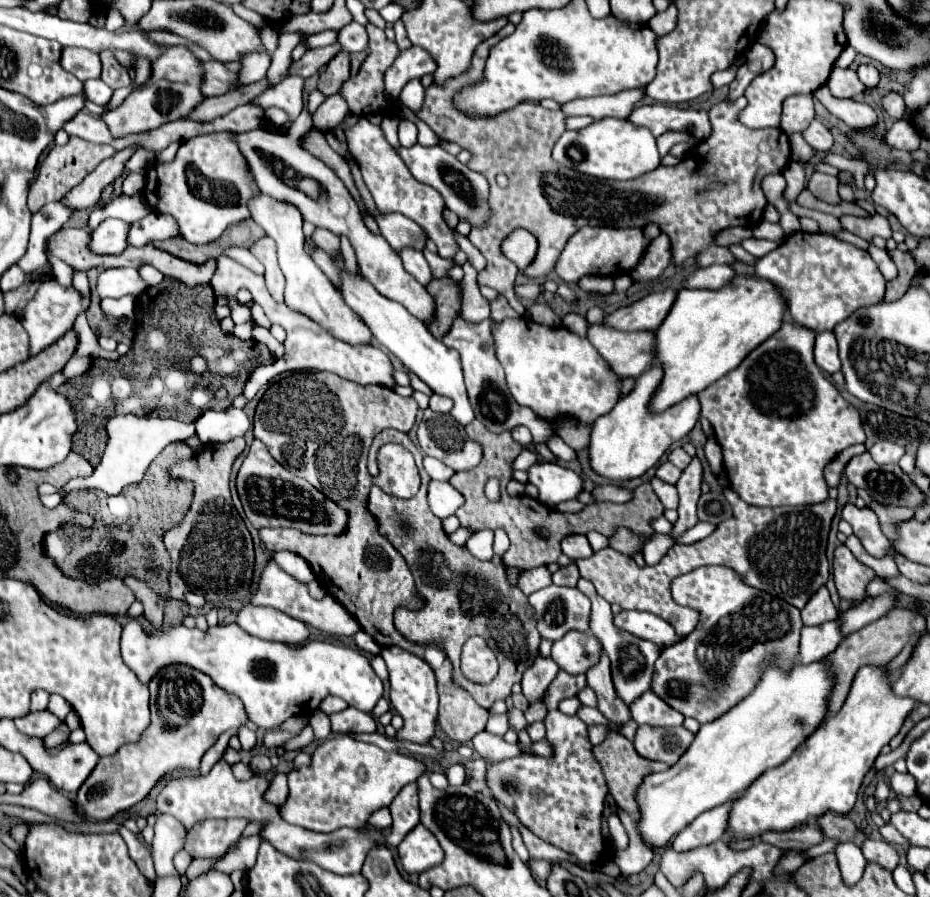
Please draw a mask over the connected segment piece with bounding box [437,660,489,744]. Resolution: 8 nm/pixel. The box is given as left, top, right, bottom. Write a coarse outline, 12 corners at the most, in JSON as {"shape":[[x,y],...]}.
{"shape":[[453,664],[437,668],[439,726],[469,742],[487,710],[453,682]]}

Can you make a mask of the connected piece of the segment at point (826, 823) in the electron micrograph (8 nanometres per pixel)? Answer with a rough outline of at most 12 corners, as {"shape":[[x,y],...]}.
{"shape":[[847,816],[817,818],[827,838],[861,846],[865,834]]}

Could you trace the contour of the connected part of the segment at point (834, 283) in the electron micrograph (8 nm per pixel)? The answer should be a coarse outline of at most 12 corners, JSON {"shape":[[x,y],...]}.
{"shape":[[793,232],[755,264],[793,320],[833,330],[883,300],[871,256]]}

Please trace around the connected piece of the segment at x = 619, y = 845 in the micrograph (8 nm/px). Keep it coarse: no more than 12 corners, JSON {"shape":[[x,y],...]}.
{"shape":[[616,814],[608,827],[616,849],[625,849],[629,837]]}

